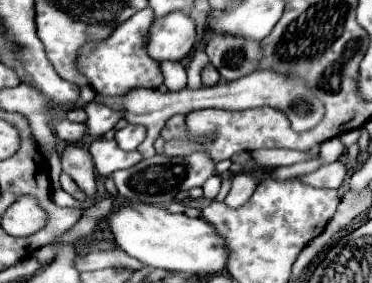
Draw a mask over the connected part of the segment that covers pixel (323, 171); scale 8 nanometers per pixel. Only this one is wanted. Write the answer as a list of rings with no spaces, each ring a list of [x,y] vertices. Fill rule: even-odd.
[[[335,161],[331,165],[323,165],[313,173],[301,175],[299,179],[311,187],[329,187],[329,189],[339,189],[347,173],[347,167],[343,161]]]

